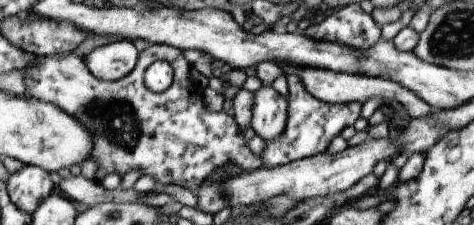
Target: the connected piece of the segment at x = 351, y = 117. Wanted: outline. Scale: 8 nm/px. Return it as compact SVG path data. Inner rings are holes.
M285 75L287 80L287 107L285 128L283 132L273 138L273 140L265 140L262 152L259 154L261 158L260 168L273 168L275 166L285 165L299 159L326 153L327 144L338 136L345 127L352 126L360 118L362 104L359 102L349 102L346 104L336 103L333 105L316 100L305 90L305 86L301 84L301 80L294 75Z

